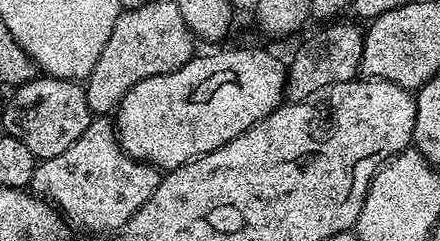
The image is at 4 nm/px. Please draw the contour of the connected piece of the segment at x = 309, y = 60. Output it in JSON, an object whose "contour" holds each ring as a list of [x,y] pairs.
{"contour":[[[332,22],[321,27],[324,29],[314,33],[309,40],[302,41],[300,49],[293,54],[292,64],[290,60],[286,68],[288,74],[286,96],[289,101],[309,100],[310,97],[317,96],[326,86],[357,79],[365,29],[356,22],[351,22],[352,24],[336,23],[340,22]]]}

